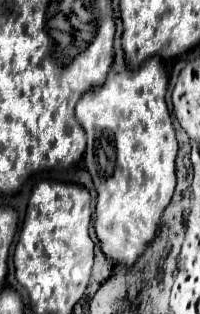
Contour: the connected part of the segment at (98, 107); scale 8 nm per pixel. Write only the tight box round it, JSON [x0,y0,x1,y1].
[76,56,176,264]

